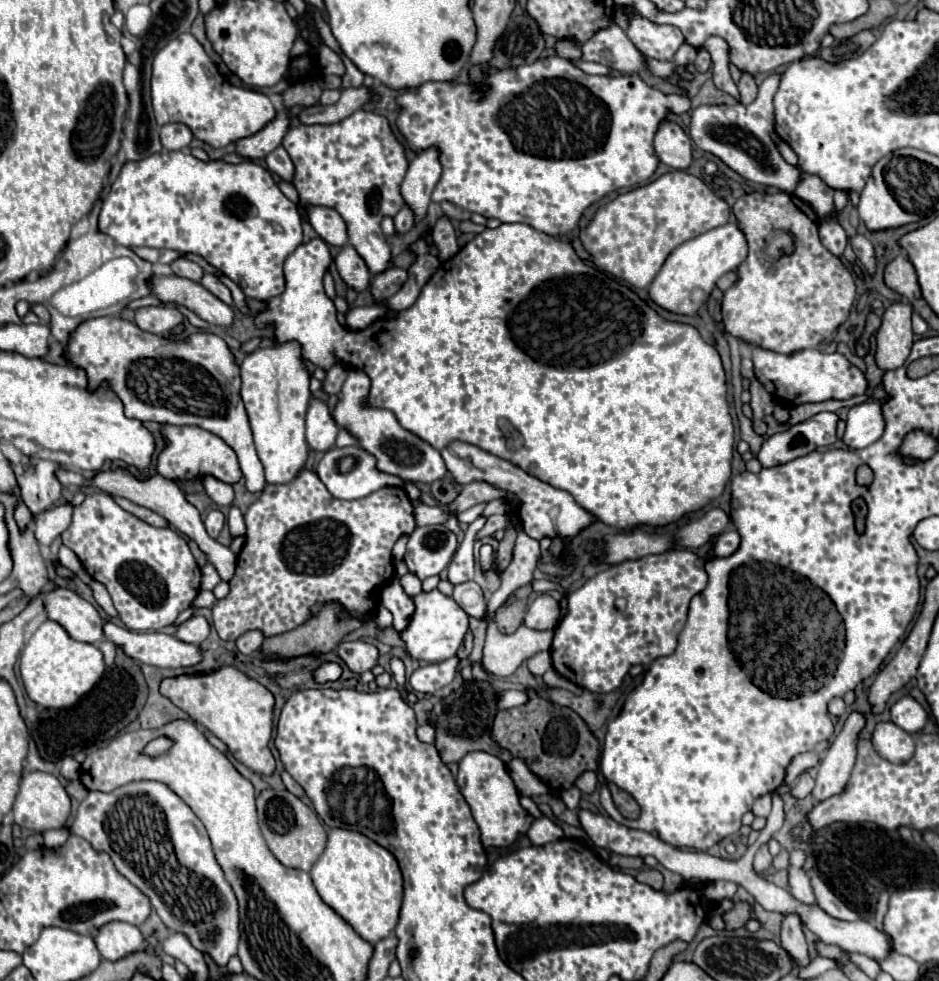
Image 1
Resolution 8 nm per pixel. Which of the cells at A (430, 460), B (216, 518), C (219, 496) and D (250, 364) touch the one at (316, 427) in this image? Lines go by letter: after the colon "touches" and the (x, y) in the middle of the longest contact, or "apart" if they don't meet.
A: touches (335, 419)
B: apart
C: apart
D: touches (304, 428)

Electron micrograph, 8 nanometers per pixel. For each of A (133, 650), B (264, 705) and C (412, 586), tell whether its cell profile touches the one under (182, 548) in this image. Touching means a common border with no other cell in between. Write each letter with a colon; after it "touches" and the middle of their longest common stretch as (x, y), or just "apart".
A: touches (143, 631)
B: apart
C: apart

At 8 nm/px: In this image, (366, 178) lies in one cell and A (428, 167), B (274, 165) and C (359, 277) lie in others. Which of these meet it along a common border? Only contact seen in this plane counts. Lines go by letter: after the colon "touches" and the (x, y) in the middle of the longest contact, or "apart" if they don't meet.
A: touches (401, 184)
B: touches (291, 161)
C: touches (361, 258)

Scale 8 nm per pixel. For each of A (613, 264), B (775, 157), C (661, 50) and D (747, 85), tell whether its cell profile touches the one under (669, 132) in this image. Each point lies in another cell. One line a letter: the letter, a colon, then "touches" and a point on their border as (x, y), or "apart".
A: touches (679, 169)
B: touches (690, 138)
C: apart
D: apart

